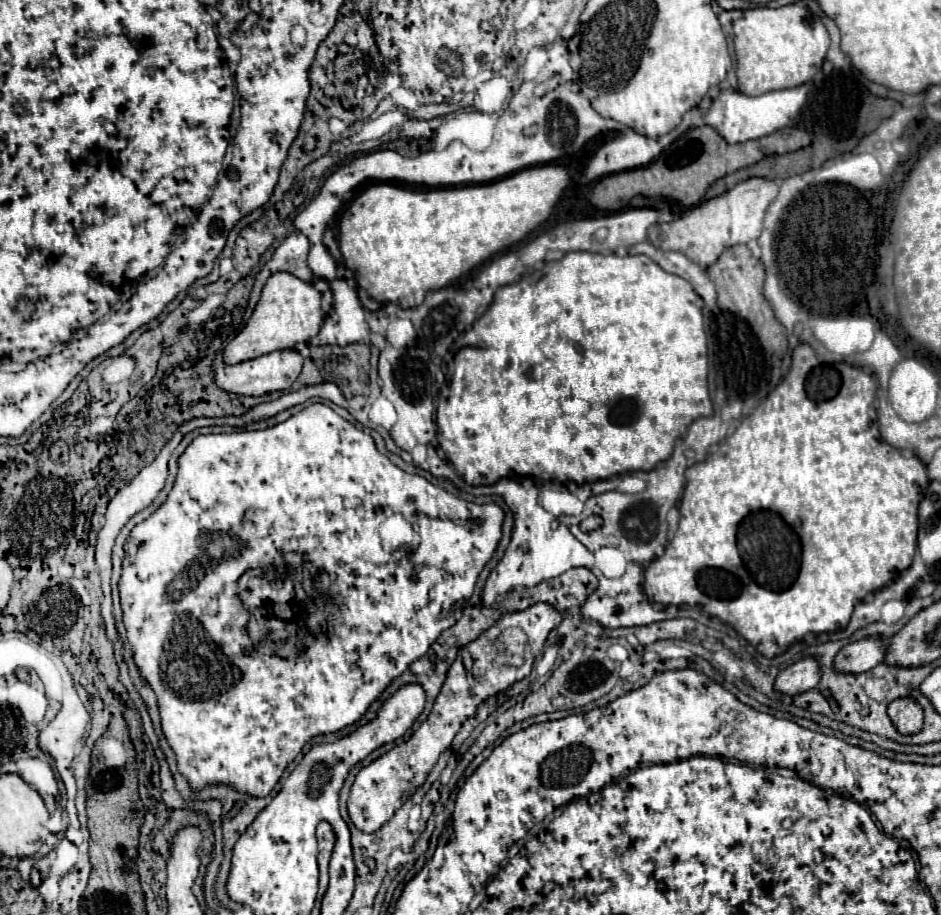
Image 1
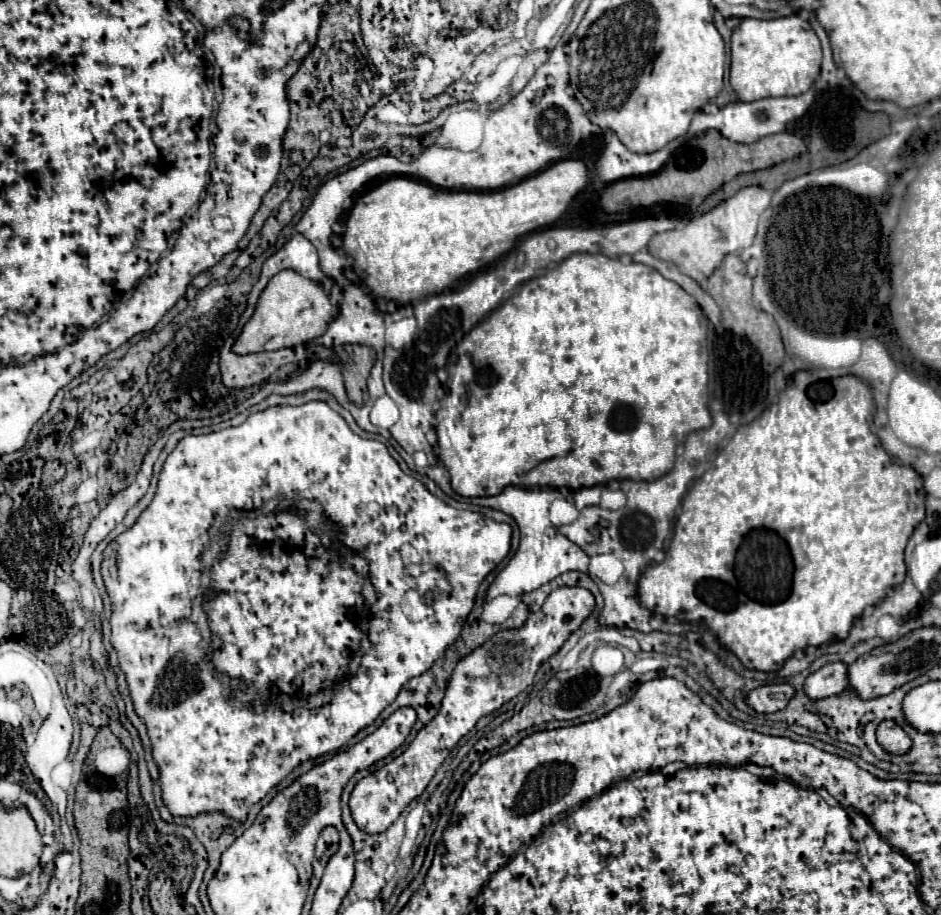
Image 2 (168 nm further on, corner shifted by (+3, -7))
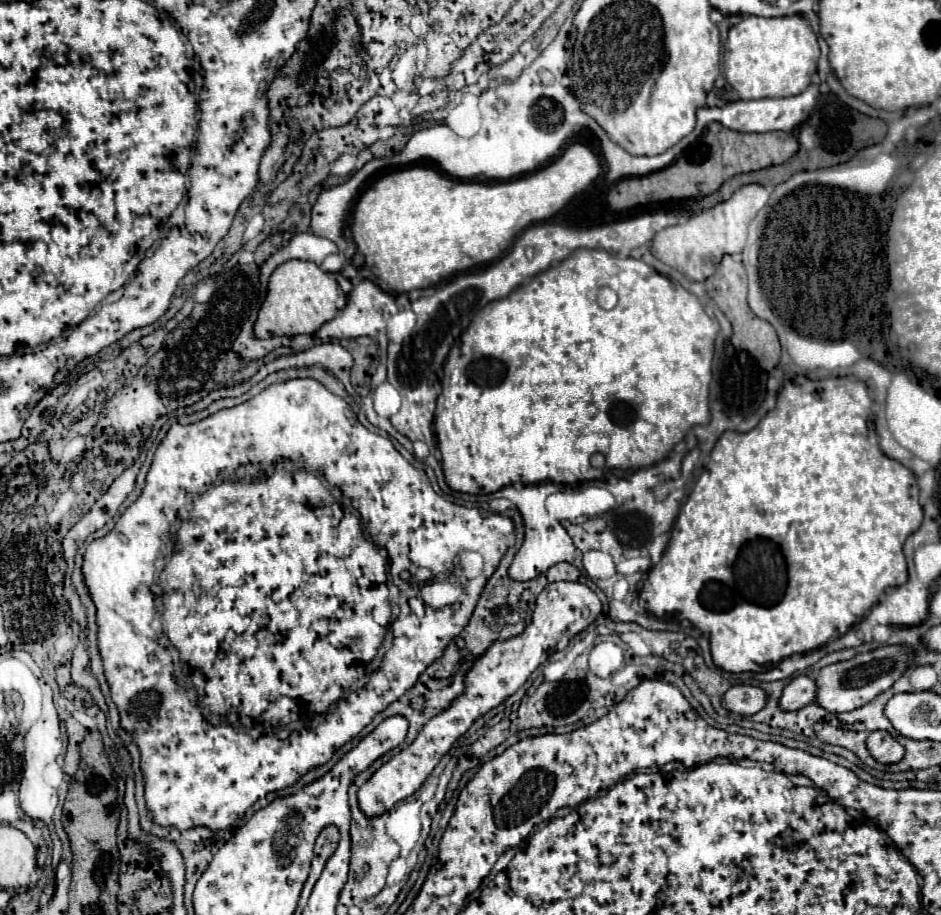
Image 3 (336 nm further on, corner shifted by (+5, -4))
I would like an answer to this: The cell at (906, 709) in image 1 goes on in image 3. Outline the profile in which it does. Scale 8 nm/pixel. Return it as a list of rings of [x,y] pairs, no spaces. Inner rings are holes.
[[[875,730],[873,736],[867,738],[867,750],[871,752],[875,760],[885,762],[885,764],[899,762],[905,754],[905,748],[885,730]]]

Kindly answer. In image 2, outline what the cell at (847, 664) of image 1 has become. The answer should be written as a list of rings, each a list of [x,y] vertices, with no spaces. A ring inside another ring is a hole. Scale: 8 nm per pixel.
[[[829,663],[819,671],[811,673],[805,679],[805,695],[809,699],[825,699],[831,695],[839,695],[847,689],[847,665],[845,663]]]

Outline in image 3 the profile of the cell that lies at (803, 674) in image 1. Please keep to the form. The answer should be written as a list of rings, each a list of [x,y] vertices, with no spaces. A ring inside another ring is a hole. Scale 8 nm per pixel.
[[[739,684],[739,686],[731,686],[727,690],[727,694],[723,696],[723,706],[735,714],[743,714],[743,716],[751,716],[757,714],[759,710],[763,710],[767,702],[767,694],[763,688],[759,686],[747,686],[747,684]]]

